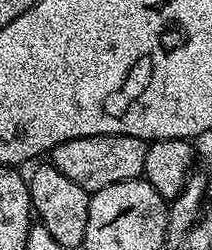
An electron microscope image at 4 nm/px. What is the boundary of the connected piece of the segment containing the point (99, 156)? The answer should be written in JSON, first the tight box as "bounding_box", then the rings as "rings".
{"bounding_box":[50,135,148,193],"rings":[[[91,135],[90,137],[78,137],[74,141],[59,143],[50,153],[51,166],[58,169],[58,173],[70,177],[74,185],[82,185],[89,193],[106,189],[106,185],[114,185],[118,181],[130,181],[139,179],[144,174],[146,165],[146,153],[148,152],[148,143],[138,137],[129,135]]]}

